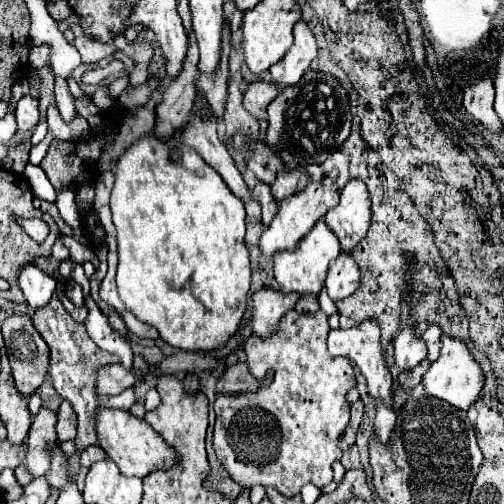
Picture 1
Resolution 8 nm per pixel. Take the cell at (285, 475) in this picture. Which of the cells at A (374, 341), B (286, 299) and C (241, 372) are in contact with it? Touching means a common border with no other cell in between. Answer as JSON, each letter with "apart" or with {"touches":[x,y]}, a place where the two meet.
{"A":{"touches":[340,355]},"B":{"touches":[277,328]},"C":{"touches":[241,393]}}

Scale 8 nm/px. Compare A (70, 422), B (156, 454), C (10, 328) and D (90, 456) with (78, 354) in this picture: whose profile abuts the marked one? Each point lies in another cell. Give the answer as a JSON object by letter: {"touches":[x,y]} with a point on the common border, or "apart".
{"A":{"touches":[76,416]},"B":{"touches":[95,425]},"C":{"touches":[44,342]},"D":{"touches":[83,450]}}

